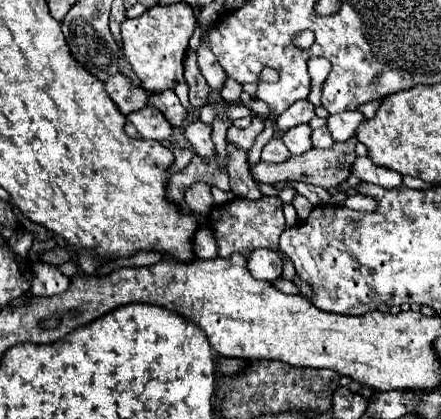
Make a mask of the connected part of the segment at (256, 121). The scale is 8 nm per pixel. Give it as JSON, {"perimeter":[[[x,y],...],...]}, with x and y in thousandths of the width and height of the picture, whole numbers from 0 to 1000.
{"perimeter":[[[574,274],[574,289],[569,289],[569,298],[560,308],[537,308],[537,303],[524,298],[515,308],[515,332],[524,341],[533,341],[537,351],[546,351],[546,356],[565,356],[574,346],[578,327],[592,317],[596,298],[601,298],[601,284],[587,279],[587,274]]]}

